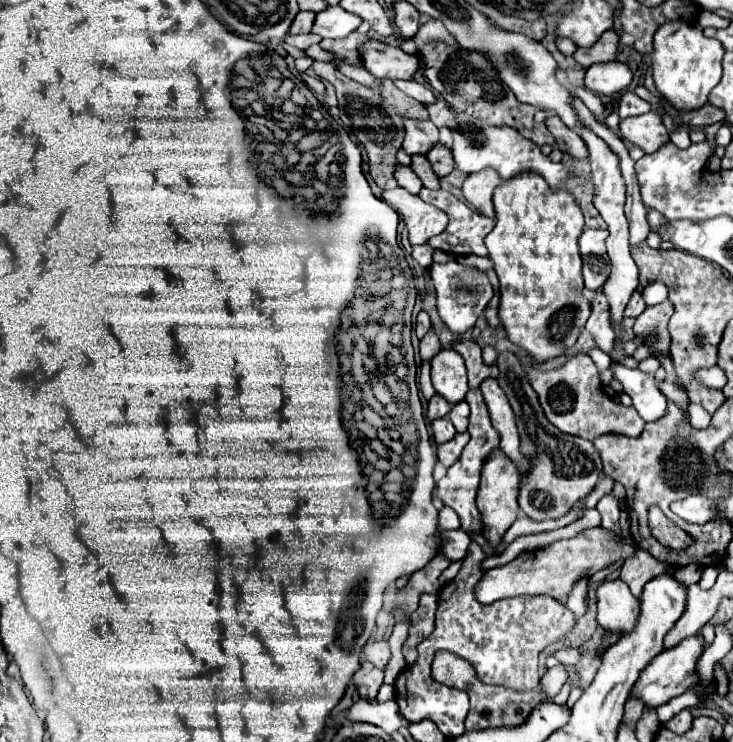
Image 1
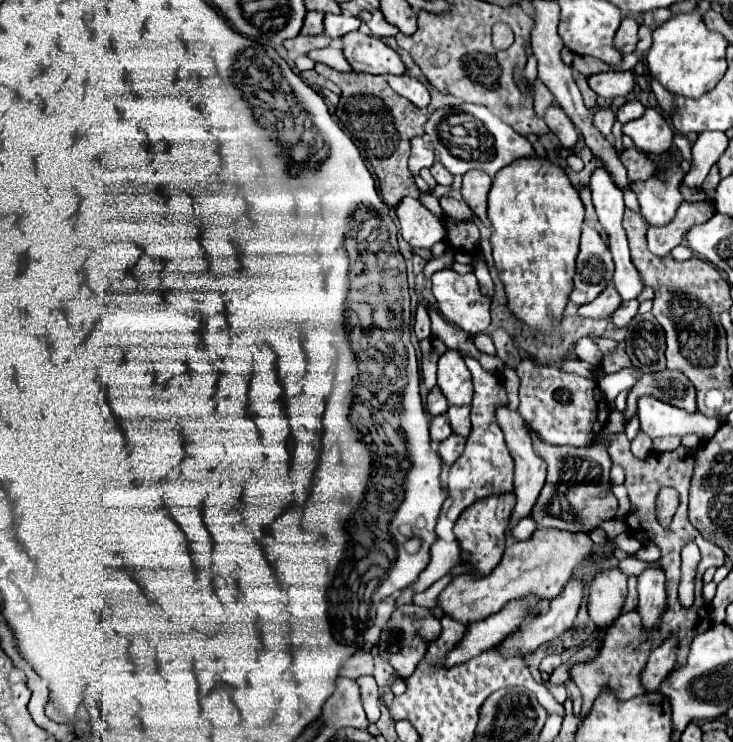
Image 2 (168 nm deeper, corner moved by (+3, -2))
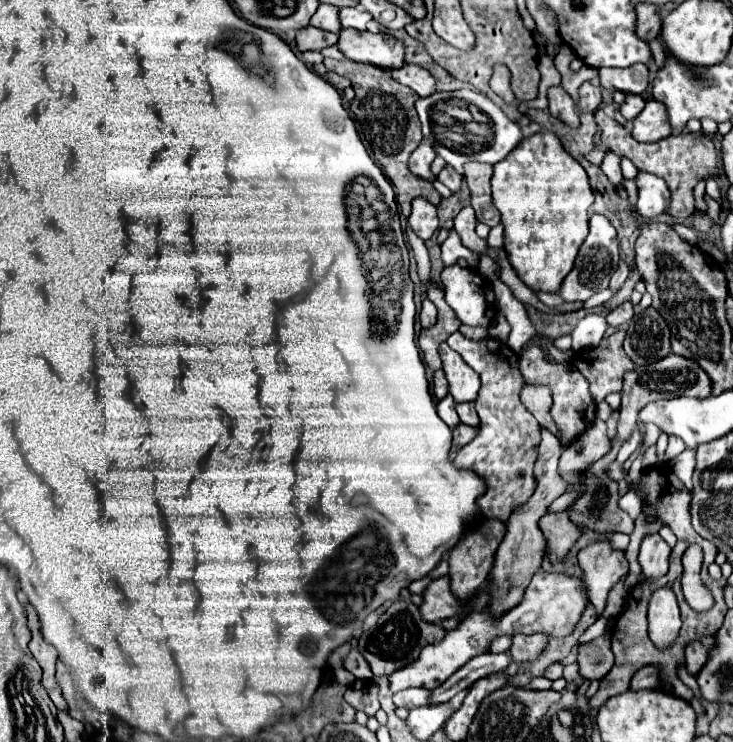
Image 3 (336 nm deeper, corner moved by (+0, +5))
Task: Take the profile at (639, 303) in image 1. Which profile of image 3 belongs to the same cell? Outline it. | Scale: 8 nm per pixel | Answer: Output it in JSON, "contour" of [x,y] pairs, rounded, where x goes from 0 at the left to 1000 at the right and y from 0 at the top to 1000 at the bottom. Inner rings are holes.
{"contour":[[[851,407],[851,410],[846,410],[843,415],[838,415],[838,418],[827,426],[827,434],[829,434],[829,439],[843,442],[843,439],[854,437],[862,426],[865,426],[865,415],[862,415],[862,410],[859,410],[859,407]]]}

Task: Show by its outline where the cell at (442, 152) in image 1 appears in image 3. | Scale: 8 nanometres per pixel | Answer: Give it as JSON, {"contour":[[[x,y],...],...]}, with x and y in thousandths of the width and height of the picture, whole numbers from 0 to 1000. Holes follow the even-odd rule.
{"contour":[[[608,224],[598,237],[595,237],[606,251],[611,251],[617,259],[625,259],[628,256],[628,248],[630,248],[630,237],[625,237],[619,232],[617,224]]]}

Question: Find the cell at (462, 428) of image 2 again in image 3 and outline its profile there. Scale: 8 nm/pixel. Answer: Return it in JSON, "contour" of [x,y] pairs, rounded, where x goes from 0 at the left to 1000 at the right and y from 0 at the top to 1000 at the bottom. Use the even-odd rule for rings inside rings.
{"contour":[[[647,542],[625,544],[625,547],[622,547],[622,555],[625,555],[625,561],[628,561],[628,566],[630,566],[633,571],[638,571],[638,574],[644,574],[644,577],[652,577],[652,558],[649,558],[649,553],[647,553]]]}

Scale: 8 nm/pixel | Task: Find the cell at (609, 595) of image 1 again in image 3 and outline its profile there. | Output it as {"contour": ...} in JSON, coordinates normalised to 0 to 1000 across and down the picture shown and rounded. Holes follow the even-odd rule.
{"contour":[[[816,728],[789,744],[791,765],[797,768],[797,784],[805,801],[805,811],[816,825],[824,822],[832,792],[857,774],[857,757],[849,741],[838,741],[832,728]]]}

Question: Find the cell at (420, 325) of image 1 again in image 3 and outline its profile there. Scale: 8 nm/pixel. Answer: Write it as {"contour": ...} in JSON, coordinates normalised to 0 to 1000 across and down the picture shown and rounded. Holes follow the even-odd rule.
{"contour":[[[578,404],[578,407],[576,407],[573,434],[576,434],[576,442],[587,442],[587,439],[592,439],[592,434],[595,434],[595,412],[592,412],[587,404]]]}

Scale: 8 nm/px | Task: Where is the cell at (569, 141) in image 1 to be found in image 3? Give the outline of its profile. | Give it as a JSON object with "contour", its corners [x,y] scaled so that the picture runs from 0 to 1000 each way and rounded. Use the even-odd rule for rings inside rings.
{"contour":[[[767,116],[748,119],[748,137],[750,137],[750,154],[753,156],[769,162],[778,173],[786,173],[791,167],[786,140]]]}

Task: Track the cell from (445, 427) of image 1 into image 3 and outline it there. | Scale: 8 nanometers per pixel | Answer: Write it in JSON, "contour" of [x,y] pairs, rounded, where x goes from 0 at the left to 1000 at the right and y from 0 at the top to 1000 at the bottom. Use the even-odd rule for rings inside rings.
{"contour":[[[614,531],[598,542],[598,561],[600,561],[614,577],[622,577],[622,574],[628,571],[628,563],[625,563],[619,547],[622,547],[622,542],[619,542],[619,536],[617,536]]]}

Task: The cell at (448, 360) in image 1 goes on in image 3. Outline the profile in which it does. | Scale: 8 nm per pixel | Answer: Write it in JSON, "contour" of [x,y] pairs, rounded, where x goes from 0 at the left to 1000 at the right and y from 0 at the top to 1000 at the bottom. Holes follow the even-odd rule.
{"contour":[[[608,461],[600,466],[600,482],[606,488],[606,501],[614,518],[614,531],[622,542],[644,542],[655,526],[652,504],[619,474]]]}

